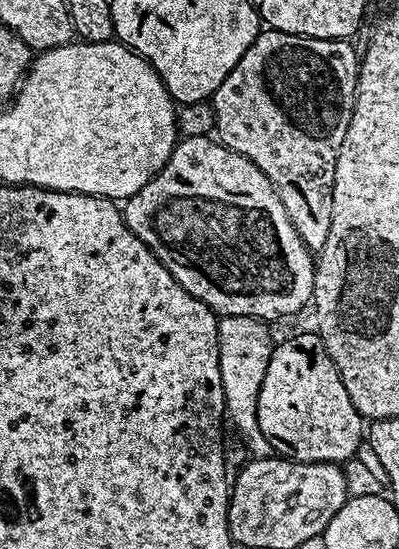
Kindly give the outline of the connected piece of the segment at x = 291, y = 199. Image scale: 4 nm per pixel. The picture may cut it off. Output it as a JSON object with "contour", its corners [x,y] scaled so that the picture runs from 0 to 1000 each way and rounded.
{"contour":[[[674,53],[649,55],[647,64],[622,82],[612,104],[591,111],[581,133],[551,148],[551,155],[531,175],[531,193],[536,197],[536,239],[546,259],[559,260],[571,271],[622,286],[672,330],[682,330],[687,348],[702,359],[732,410],[757,430],[774,430],[774,421],[805,423],[820,412],[822,401],[832,395],[832,344],[837,342],[837,324],[842,322],[842,293],[852,279],[852,264],[862,264],[862,242],[872,242],[872,228],[882,220],[887,204],[887,179],[897,168],[897,126],[902,120],[902,100],[887,95],[885,77],[862,71],[784,71],[759,64],[734,64],[709,56],[682,56]]]}

